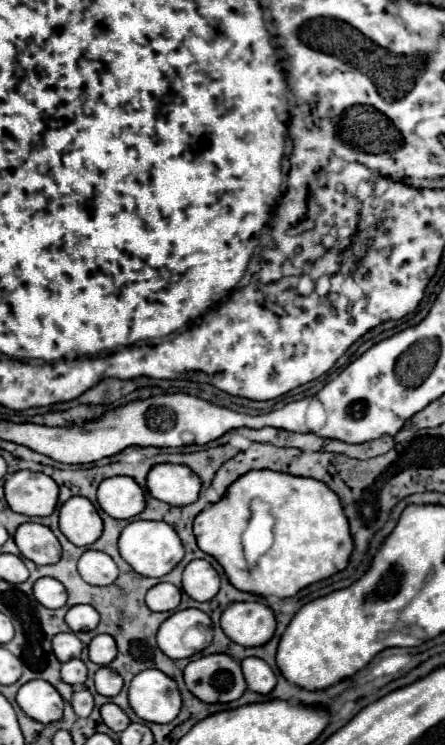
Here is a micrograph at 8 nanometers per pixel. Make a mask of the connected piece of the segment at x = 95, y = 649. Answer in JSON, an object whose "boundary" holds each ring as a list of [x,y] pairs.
{"boundary":[[[98,634],[88,644],[90,660],[98,666],[108,666],[116,658],[116,642],[108,634]]]}

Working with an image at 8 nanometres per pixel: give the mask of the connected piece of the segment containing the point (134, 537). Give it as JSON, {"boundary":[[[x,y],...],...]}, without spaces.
{"boundary":[[[134,520],[130,522],[118,540],[120,556],[142,576],[164,576],[168,574],[182,558],[184,558],[184,546],[172,526],[166,522],[152,522],[152,520]]]}

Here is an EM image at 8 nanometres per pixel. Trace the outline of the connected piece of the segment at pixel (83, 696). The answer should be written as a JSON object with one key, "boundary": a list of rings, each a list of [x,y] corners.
{"boundary":[[[76,686],[70,704],[72,704],[76,716],[88,716],[92,712],[92,708],[94,708],[94,698],[84,686]]]}

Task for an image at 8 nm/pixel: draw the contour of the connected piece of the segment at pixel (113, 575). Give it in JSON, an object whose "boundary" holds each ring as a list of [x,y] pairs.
{"boundary":[[[86,550],[78,560],[78,574],[92,586],[108,586],[118,578],[118,566],[108,554]]]}

